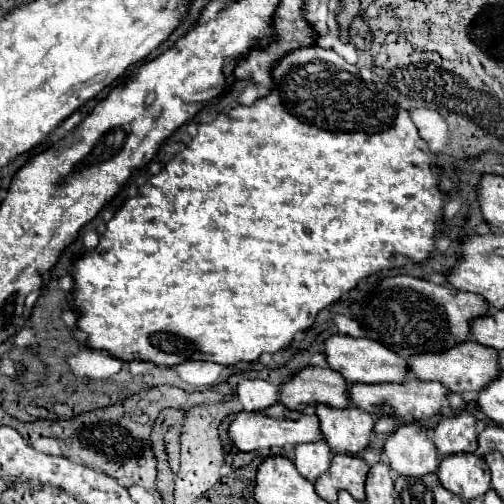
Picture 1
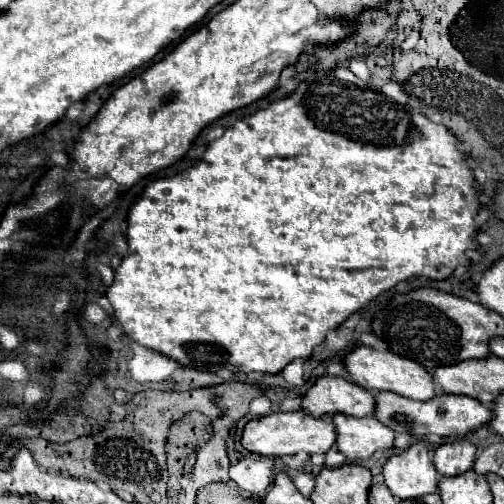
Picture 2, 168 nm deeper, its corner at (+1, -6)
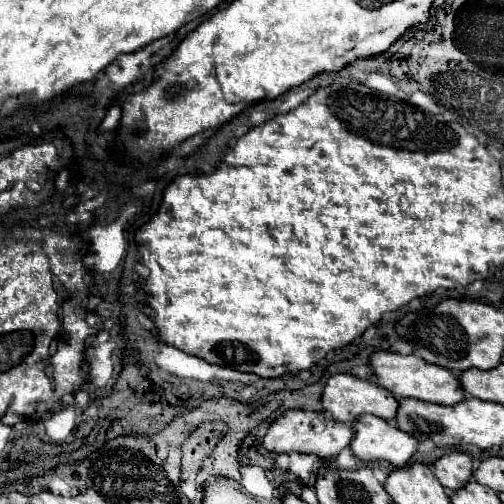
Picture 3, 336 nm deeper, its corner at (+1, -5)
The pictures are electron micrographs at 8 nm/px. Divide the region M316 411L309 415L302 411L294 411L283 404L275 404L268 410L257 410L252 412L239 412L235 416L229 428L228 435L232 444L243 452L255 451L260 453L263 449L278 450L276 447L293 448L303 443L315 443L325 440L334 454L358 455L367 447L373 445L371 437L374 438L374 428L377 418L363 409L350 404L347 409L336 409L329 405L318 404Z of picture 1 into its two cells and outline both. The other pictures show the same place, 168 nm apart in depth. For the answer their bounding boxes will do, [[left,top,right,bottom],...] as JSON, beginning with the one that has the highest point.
[[229,404,324,453],[315,404,377,455]]

